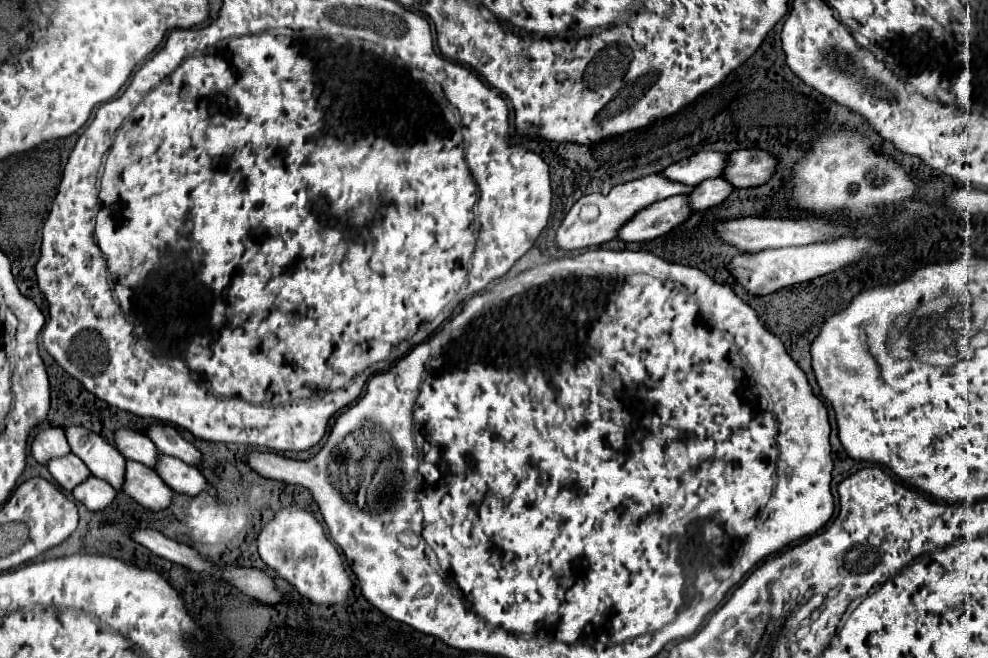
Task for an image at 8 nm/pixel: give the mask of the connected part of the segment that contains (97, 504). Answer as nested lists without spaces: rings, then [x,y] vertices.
[[[90,476],[86,482],[82,482],[78,488],[74,488],[72,494],[90,512],[100,512],[108,508],[116,498],[116,490],[106,480],[100,480],[96,476]]]

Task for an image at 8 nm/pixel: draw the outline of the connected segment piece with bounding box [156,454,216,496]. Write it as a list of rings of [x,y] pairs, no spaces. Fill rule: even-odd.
[[[160,454],[156,472],[176,494],[186,496],[198,496],[202,492],[208,492],[212,496],[216,494],[216,488],[204,478],[204,474],[196,466],[188,466],[178,458]]]

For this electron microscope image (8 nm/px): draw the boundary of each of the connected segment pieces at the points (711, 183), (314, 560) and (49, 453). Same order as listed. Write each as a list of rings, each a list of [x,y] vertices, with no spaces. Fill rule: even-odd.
[[[712,178],[712,180],[704,180],[690,196],[690,204],[692,204],[692,210],[708,210],[712,206],[718,206],[722,204],[736,188],[730,186],[728,180],[724,178]]]
[[[282,508],[258,536],[260,558],[280,576],[286,578],[302,596],[314,604],[342,604],[352,590],[352,582],[342,566],[342,556],[324,536],[322,524],[304,508]]]
[[[44,426],[32,444],[32,454],[40,464],[48,464],[54,458],[62,458],[70,454],[70,444],[62,428]]]

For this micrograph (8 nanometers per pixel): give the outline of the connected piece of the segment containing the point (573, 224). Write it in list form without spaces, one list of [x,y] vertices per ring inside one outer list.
[[[650,174],[646,178],[638,178],[638,180],[614,186],[608,196],[604,196],[604,194],[582,196],[570,208],[570,212],[566,214],[566,218],[564,218],[564,222],[562,222],[560,230],[558,230],[558,236],[556,236],[556,244],[560,248],[564,248],[564,250],[578,250],[578,248],[604,244],[608,240],[614,240],[618,236],[618,230],[638,210],[642,210],[642,208],[646,208],[646,206],[650,206],[650,204],[654,204],[658,200],[664,200],[664,198],[670,198],[670,196],[676,196],[676,194],[688,194],[692,190],[694,190],[694,186],[668,180],[662,174]]]

